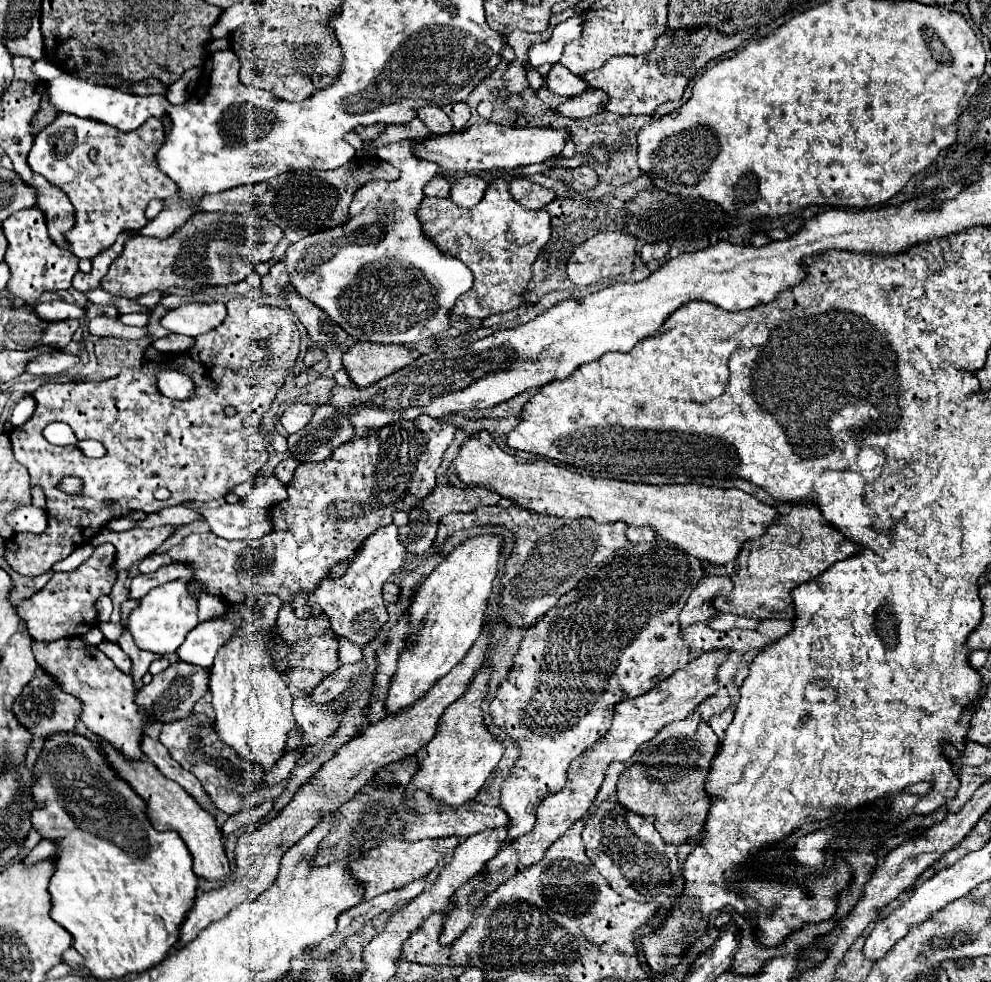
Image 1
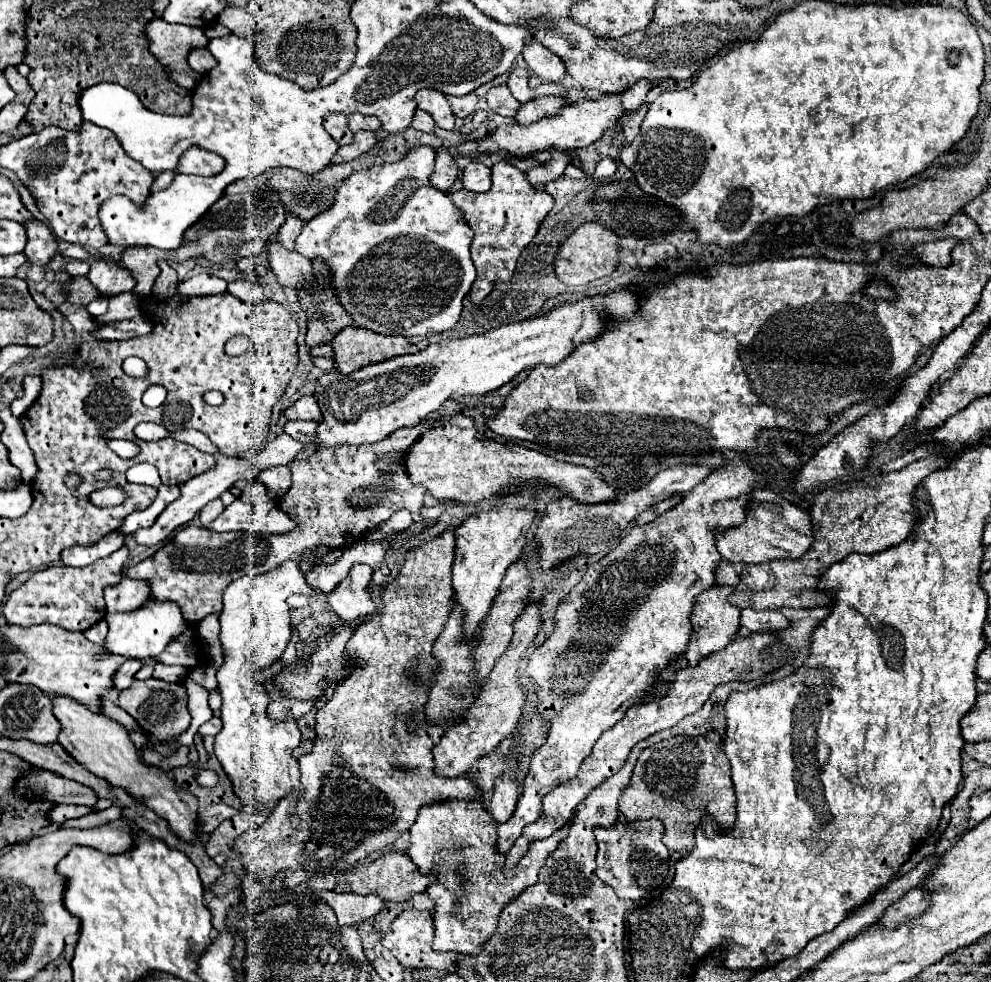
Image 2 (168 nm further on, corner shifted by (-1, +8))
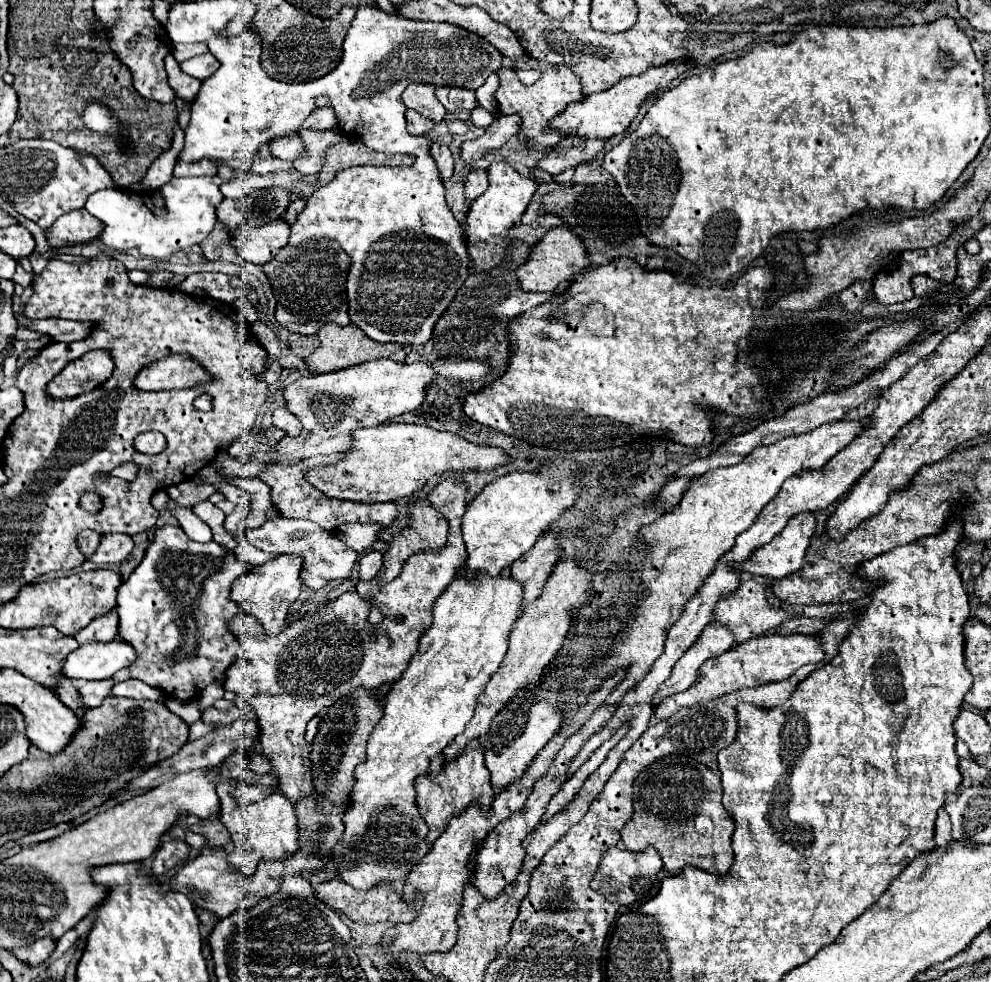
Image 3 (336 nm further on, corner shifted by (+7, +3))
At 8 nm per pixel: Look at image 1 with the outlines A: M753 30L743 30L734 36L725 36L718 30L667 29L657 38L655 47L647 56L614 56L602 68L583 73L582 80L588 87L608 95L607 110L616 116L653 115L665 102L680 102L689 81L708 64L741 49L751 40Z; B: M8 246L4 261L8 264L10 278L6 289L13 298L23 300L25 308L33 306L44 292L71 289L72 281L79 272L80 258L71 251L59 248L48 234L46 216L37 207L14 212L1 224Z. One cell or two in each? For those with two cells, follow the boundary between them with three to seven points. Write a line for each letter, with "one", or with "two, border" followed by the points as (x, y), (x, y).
A: one
B: one

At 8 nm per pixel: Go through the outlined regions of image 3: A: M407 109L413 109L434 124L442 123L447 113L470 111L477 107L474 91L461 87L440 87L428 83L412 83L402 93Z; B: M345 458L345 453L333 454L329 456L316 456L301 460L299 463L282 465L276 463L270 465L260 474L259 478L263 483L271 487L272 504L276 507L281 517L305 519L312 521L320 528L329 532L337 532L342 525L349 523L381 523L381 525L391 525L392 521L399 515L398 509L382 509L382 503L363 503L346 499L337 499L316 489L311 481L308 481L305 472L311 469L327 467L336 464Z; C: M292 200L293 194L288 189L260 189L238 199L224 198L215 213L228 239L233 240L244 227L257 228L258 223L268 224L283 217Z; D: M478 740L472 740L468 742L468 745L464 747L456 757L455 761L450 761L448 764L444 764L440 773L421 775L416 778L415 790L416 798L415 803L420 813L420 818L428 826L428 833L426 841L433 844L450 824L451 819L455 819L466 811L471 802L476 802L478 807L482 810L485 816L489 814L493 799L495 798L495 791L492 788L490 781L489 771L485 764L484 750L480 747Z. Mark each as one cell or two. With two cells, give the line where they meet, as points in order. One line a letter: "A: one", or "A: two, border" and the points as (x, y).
A: two, border (435, 86), (435, 97), (447, 112)
B: one
C: one
D: one

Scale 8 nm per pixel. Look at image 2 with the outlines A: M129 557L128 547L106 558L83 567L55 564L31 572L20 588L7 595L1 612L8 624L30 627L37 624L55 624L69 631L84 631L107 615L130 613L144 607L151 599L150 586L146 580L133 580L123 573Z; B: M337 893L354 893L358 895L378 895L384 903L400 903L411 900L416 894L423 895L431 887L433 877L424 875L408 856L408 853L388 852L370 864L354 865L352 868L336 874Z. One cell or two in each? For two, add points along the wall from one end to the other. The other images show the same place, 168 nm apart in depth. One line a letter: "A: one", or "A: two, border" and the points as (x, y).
A: two, border (124, 574), (117, 584), (107, 587), (102, 592), (103, 609), (106, 615)
B: one

